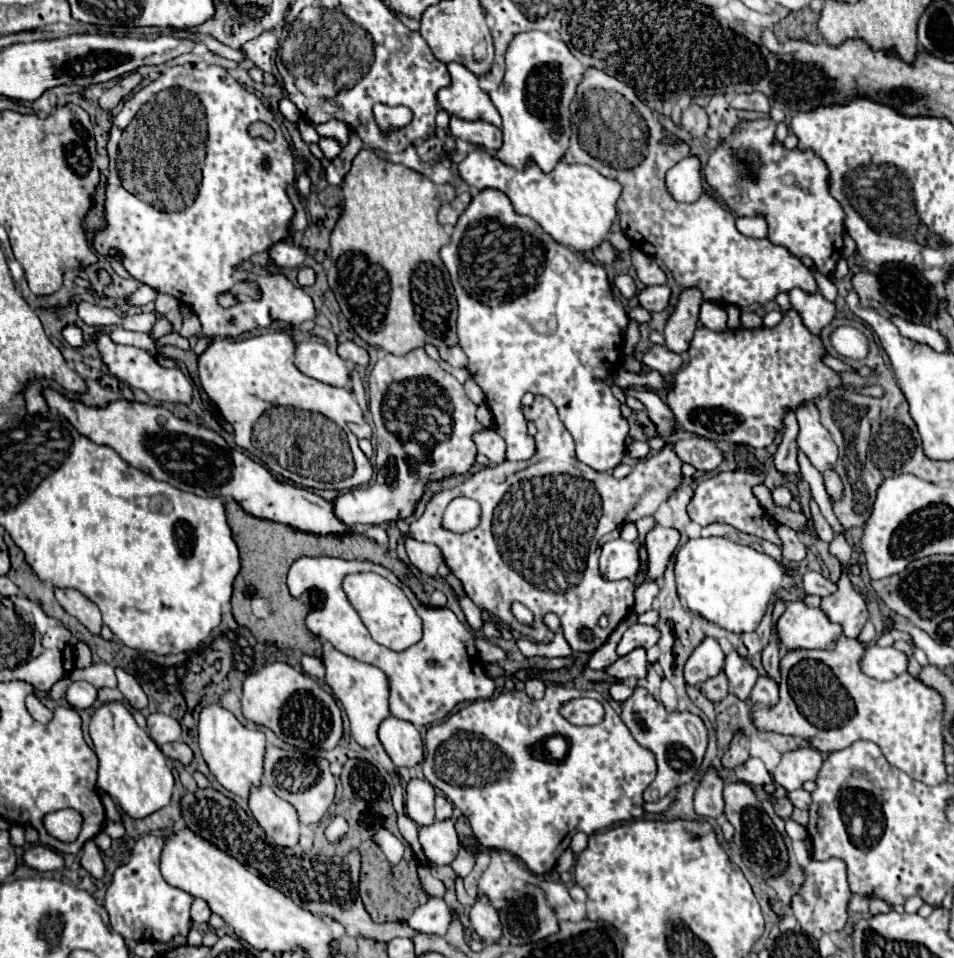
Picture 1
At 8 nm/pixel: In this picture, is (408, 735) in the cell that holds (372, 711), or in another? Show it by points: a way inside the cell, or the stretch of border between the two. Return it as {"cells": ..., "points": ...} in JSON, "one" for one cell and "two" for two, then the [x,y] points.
{"cells":"two","points":[[391,715],[382,720],[382,723],[379,725],[378,738],[394,766]]}

